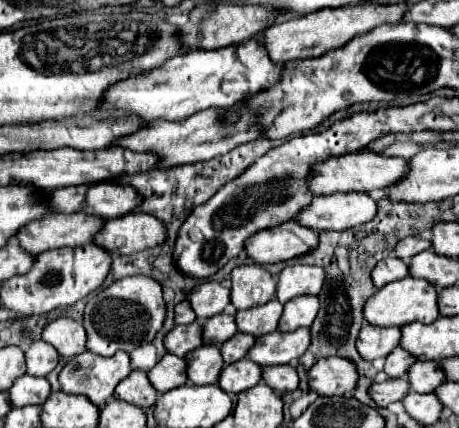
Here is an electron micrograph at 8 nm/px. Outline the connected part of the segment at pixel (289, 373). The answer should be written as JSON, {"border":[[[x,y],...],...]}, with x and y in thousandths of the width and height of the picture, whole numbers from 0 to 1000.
{"border":[[[623,850],[623,855],[580,855],[571,883],[588,907],[606,911],[610,921],[641,916],[654,897],[645,860],[632,855],[632,850]]]}

